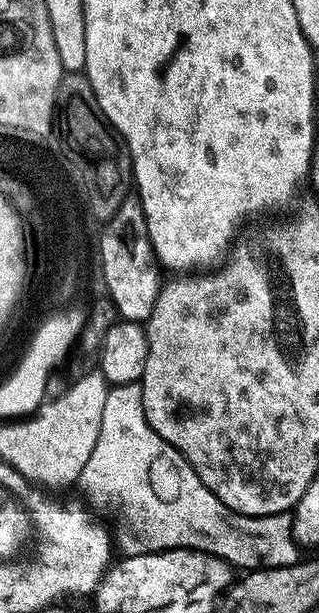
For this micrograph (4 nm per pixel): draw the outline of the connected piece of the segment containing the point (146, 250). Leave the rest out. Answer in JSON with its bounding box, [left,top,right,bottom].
[98,197,161,323]

